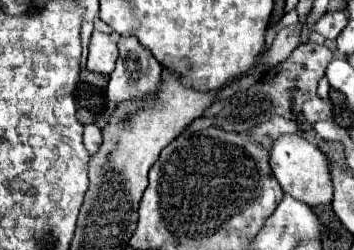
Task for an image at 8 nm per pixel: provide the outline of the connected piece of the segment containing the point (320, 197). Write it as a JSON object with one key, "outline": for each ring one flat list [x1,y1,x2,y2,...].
{"outline":[[283,135,283,139,275,141,275,149,271,151,271,169,277,177,279,185,285,193,305,205,327,205,333,201,333,183,329,173,329,161,323,157,317,145,309,143,301,135]]}

